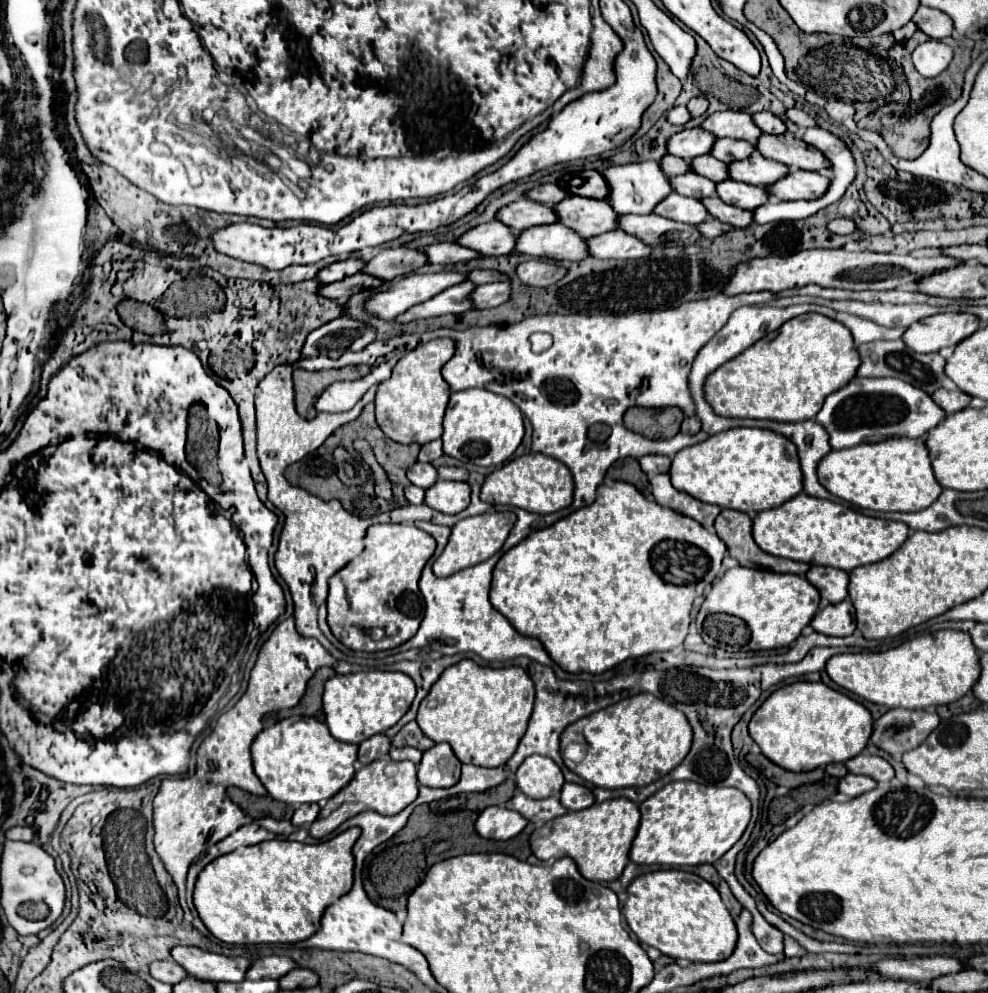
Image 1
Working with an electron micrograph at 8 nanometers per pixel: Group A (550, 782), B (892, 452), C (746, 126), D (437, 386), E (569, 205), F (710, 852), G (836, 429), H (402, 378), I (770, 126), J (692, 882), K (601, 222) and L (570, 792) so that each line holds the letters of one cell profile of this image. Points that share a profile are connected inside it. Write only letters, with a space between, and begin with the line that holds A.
A
B
C
D H
E K
F
G
I
J
L

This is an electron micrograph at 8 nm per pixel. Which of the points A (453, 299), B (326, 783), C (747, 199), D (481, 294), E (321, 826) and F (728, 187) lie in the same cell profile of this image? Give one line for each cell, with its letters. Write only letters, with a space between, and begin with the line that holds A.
A
B
C F
D
E

